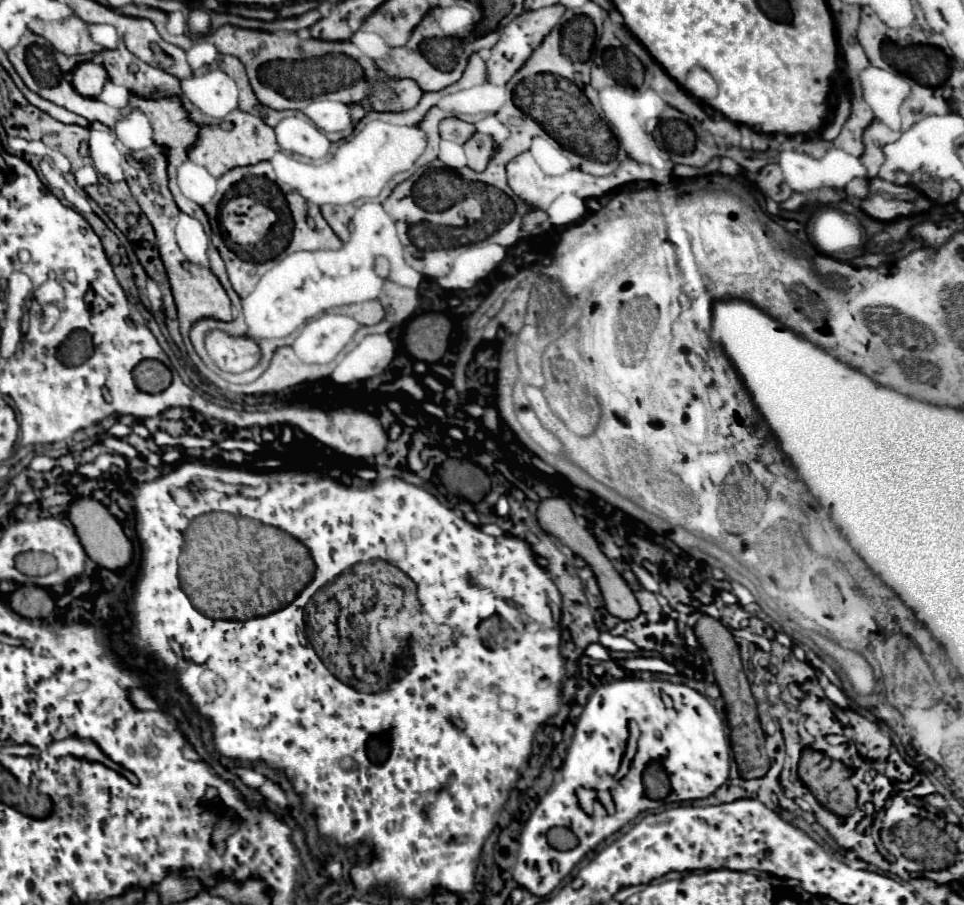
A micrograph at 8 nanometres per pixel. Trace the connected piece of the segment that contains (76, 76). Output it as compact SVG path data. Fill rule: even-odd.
M93 61L79 63L71 73L71 83L83 97L97 97L101 93L101 87L105 85L105 81L107 81L105 67L97 65Z

